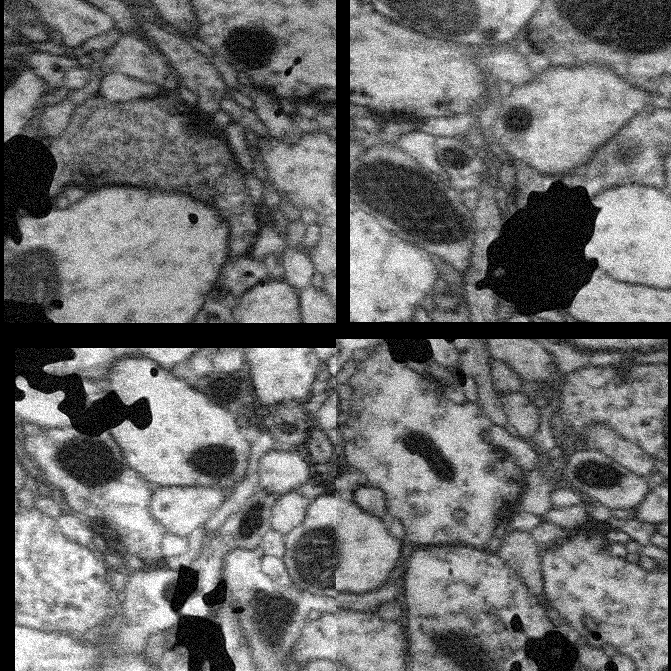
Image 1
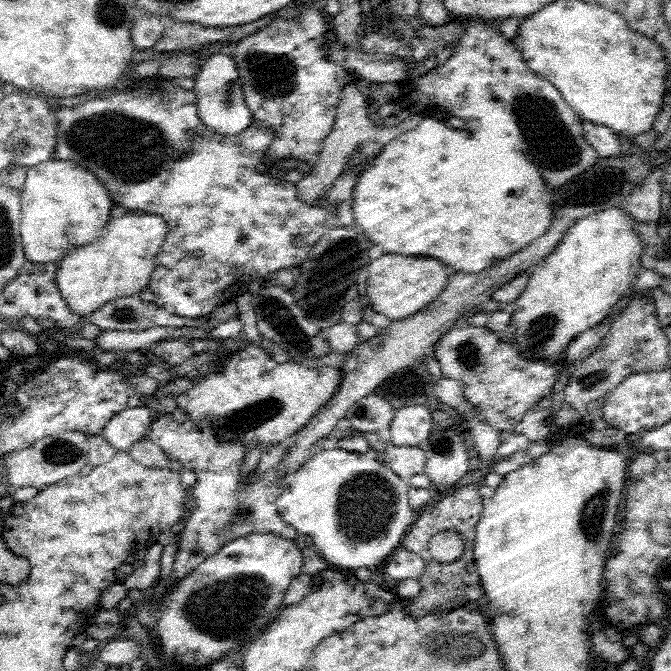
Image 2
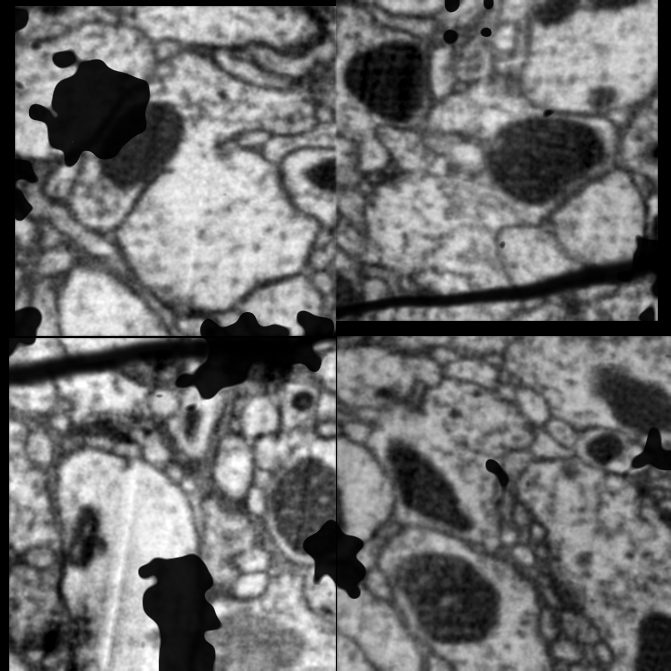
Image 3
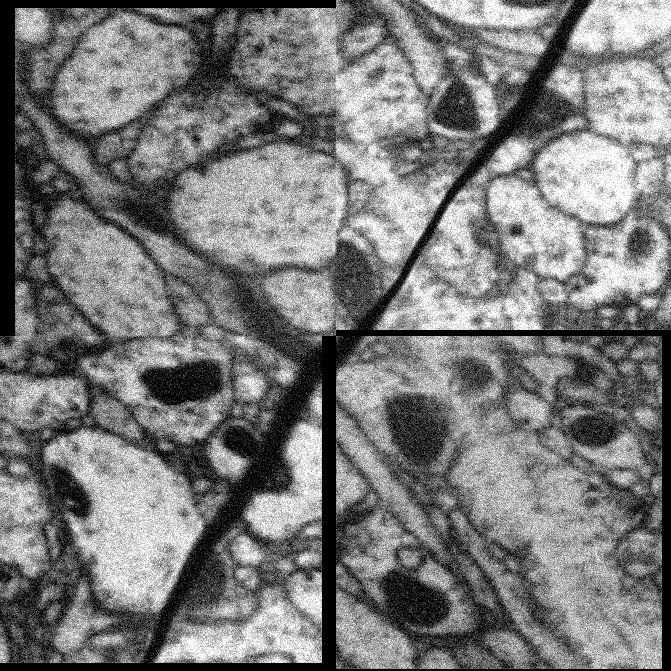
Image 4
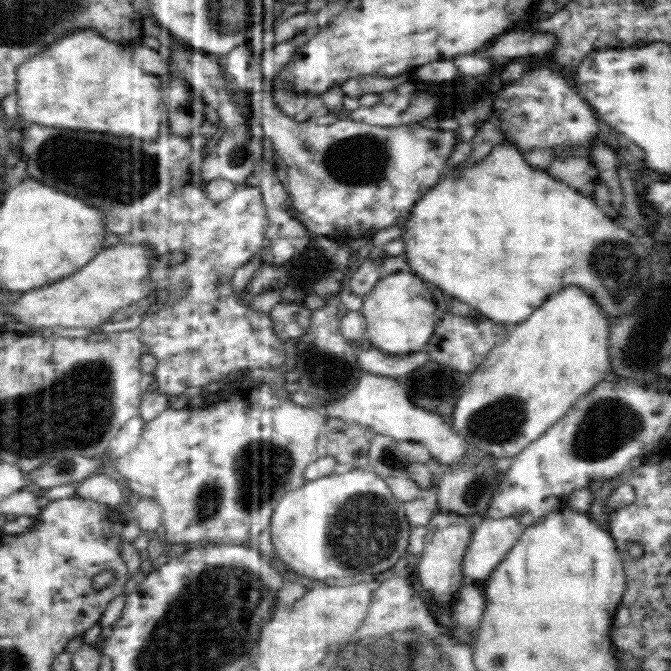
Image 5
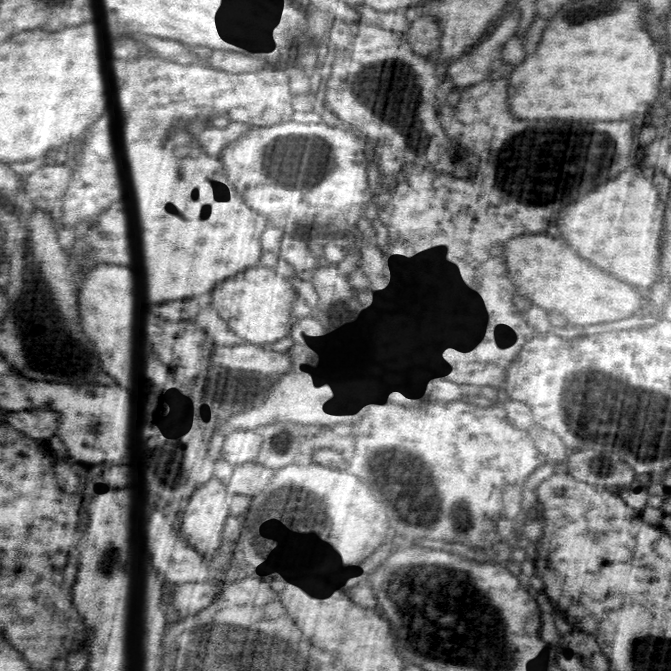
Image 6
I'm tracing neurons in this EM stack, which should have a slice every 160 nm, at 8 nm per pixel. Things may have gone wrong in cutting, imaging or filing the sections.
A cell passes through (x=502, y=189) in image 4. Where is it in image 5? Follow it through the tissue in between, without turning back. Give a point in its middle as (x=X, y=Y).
(x=119, y=274)

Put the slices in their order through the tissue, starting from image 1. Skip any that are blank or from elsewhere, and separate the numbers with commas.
1, 5, 6, 3, 2, 4

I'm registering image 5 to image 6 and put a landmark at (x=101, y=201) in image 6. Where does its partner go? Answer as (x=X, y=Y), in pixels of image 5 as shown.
(x=593, y=203)

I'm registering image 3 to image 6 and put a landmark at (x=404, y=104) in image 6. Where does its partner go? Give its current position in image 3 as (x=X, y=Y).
(x=405, y=101)

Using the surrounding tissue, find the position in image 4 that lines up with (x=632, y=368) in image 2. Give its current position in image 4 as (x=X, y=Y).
(x=42, y=377)

